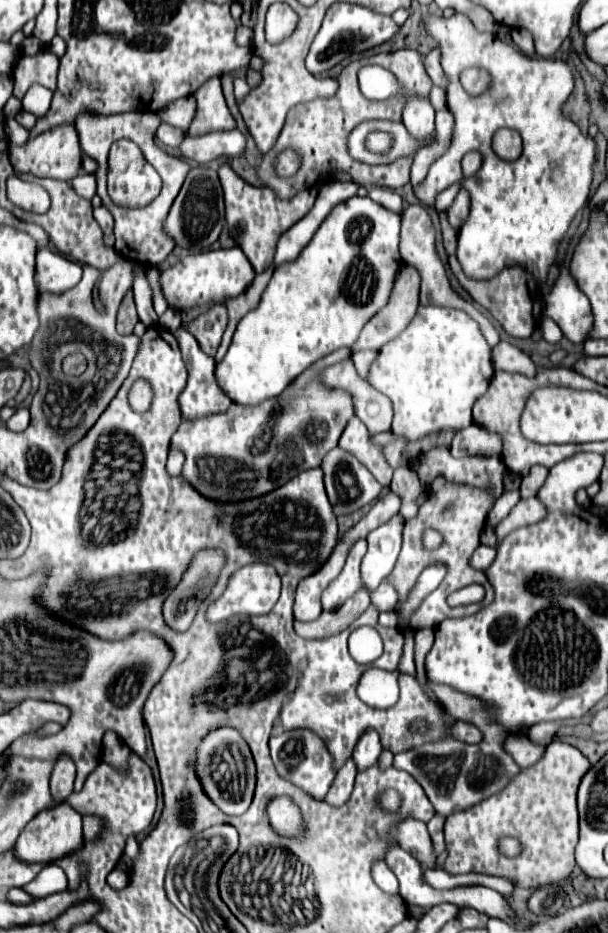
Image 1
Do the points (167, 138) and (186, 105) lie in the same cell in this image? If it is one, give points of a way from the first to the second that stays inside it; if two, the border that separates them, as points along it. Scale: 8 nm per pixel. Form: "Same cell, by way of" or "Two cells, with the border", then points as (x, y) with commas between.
Two cells, with the border (163, 122), (173, 125), (174, 127), (179, 127), (184, 131)

